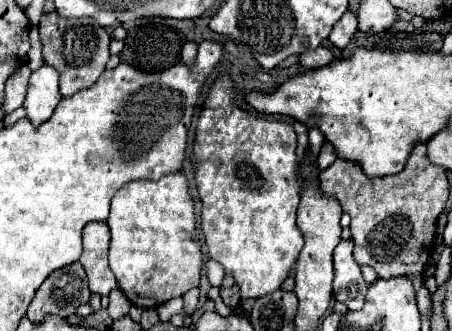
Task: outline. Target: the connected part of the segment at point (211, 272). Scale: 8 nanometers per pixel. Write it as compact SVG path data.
M210 259L205 263L205 271L207 272L209 283L211 283L213 287L219 287L221 281L223 281L223 277L225 277L222 265L213 259Z

